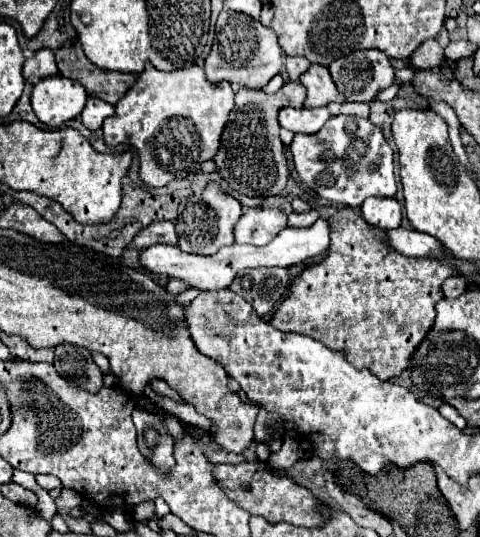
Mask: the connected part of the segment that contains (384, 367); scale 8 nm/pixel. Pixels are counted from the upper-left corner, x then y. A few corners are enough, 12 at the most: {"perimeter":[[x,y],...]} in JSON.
{"perimeter":[[332,215],[328,257],[272,317],[400,377],[450,261]]}

